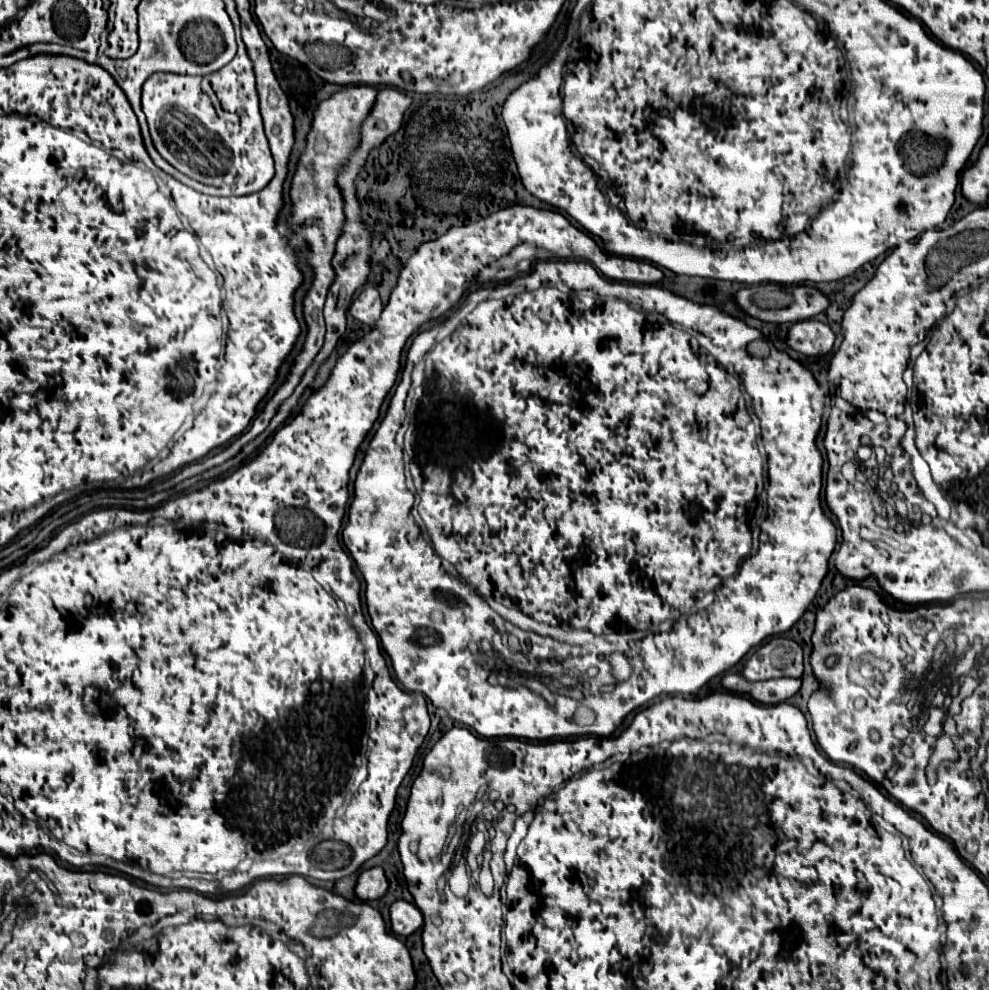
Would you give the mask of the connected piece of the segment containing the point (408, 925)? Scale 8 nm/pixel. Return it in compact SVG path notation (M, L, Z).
M395 901L389 909L389 917L391 917L393 933L403 937L411 935L423 925L421 911L413 903L407 903L407 901Z

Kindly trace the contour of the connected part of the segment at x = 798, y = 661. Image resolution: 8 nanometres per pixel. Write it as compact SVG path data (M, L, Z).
M773 637L753 651L743 667L747 681L765 681L775 677L801 677L803 651L787 637Z

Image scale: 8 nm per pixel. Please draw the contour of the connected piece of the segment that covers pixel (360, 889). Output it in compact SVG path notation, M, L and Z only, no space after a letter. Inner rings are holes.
M373 867L373 869L367 869L359 875L357 879L357 885L355 885L355 895L357 899L361 901L373 901L373 899L379 899L385 895L389 883L385 879L385 873L381 867Z

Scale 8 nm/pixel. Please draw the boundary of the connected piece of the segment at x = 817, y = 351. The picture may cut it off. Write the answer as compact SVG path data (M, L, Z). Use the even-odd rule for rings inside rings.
M807 319L789 327L785 343L797 353L803 353L807 357L817 357L831 353L835 335L829 329L829 325L815 319Z

